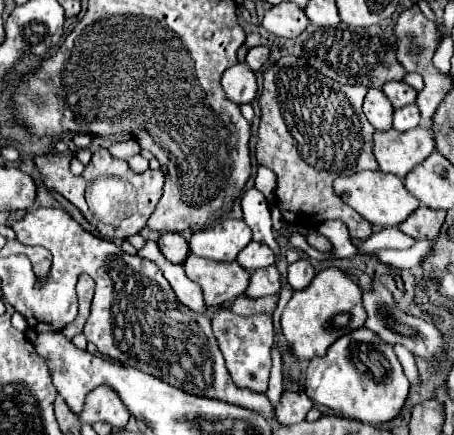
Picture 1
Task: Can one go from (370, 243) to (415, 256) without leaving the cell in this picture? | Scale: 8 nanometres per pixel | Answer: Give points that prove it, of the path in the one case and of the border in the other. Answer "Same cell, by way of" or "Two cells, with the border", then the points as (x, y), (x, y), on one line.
Two cells, with the border (366, 251), (375, 251), (380, 249), (406, 250), (411, 248), (411, 246), (414, 246), (416, 244), (416, 241)

